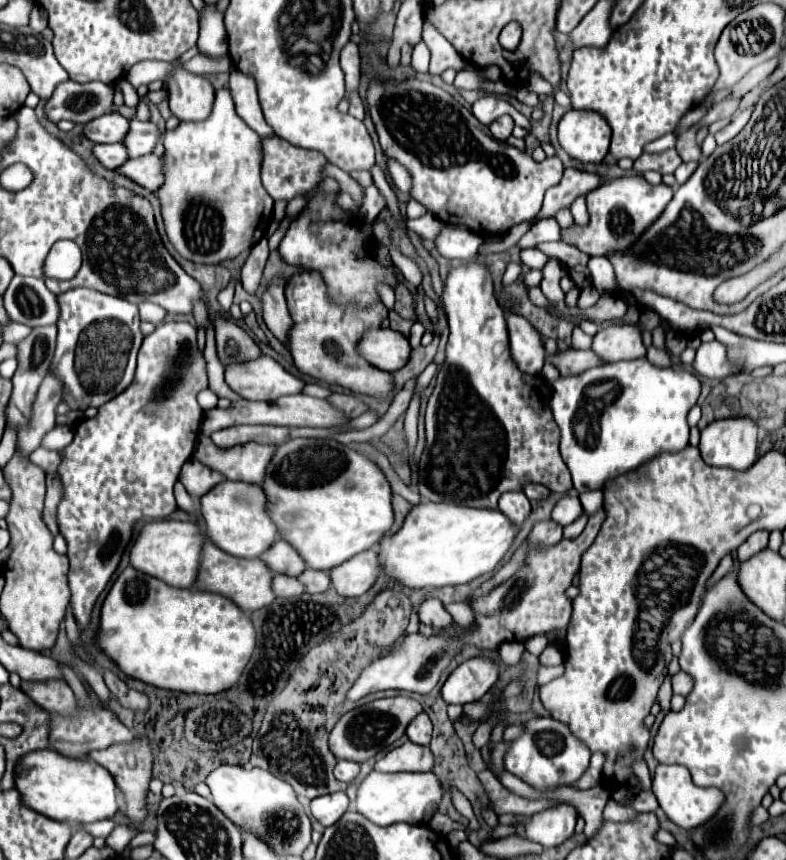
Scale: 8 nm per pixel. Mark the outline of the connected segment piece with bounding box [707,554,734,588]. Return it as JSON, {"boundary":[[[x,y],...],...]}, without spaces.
{"boundary":[[[727,554],[719,563],[718,567],[710,577],[707,583],[707,588],[711,587],[716,581],[719,581],[728,572],[732,570],[734,564],[733,557],[731,554]]]}

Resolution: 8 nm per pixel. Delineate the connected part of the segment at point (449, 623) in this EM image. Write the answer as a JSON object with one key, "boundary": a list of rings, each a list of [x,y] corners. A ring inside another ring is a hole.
{"boundary":[[[426,599],[426,601],[420,605],[418,615],[420,615],[420,621],[422,621],[424,625],[430,625],[430,627],[440,629],[440,631],[446,631],[446,629],[456,627],[452,615],[444,609],[444,605],[442,605],[438,599]]]}

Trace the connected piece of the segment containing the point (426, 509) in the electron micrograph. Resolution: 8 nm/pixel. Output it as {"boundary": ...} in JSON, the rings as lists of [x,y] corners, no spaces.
{"boundary":[[[510,491],[500,497],[498,509],[476,509],[430,501],[420,503],[412,507],[396,535],[380,541],[380,563],[386,567],[390,577],[412,589],[460,585],[488,575],[496,571],[504,557],[508,557],[514,539],[520,533],[518,525],[522,525],[530,515],[530,501],[522,491]]]}

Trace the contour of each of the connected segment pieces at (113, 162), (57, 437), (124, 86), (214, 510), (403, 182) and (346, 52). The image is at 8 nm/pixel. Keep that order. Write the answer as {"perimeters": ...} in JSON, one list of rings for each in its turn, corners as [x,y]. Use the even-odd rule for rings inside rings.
{"perimeters":[[[[114,143],[114,145],[96,145],[94,147],[94,155],[96,159],[110,169],[122,167],[122,163],[126,163],[130,159],[126,147],[122,143]]],[[[56,425],[52,431],[48,431],[42,439],[42,447],[50,449],[50,451],[62,451],[70,441],[72,441],[74,433],[72,427],[68,425]]],[[[118,79],[116,81],[116,85],[120,87],[120,91],[122,91],[122,95],[124,95],[124,103],[128,105],[128,107],[132,107],[132,105],[138,105],[138,93],[136,93],[136,89],[126,81],[126,79]]],[[[224,481],[218,483],[210,493],[202,499],[202,517],[206,521],[208,539],[220,547],[222,551],[234,557],[260,557],[268,551],[278,539],[278,527],[268,515],[268,499],[264,487],[256,483],[242,483],[242,481]]],[[[394,159],[388,161],[388,171],[390,171],[392,183],[394,183],[400,191],[408,193],[408,189],[410,189],[410,175],[408,175],[408,171],[406,171],[400,163],[396,163]]],[[[348,41],[340,53],[340,65],[346,75],[346,89],[358,89],[358,79],[360,79],[360,55],[358,55],[358,45]]]]}

